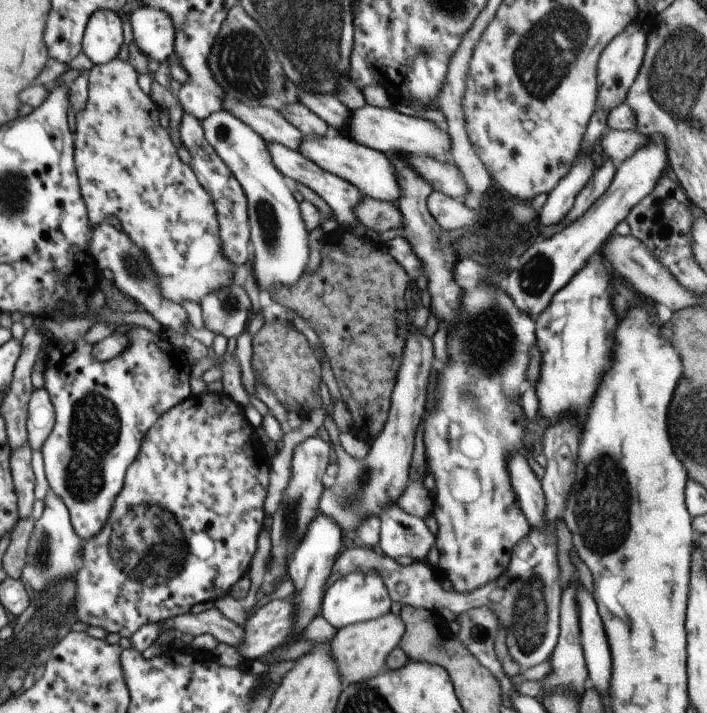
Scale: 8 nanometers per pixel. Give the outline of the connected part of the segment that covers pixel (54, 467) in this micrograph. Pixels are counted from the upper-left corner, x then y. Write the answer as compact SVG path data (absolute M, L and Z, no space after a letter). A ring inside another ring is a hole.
M142 326L132 328L130 346L108 362L96 360L93 345L83 338L62 344L64 346L61 348L65 348L65 352L50 344L46 348L48 356L44 357L50 370L44 376L46 384L43 388L54 406L56 422L41 453L49 488L67 505L72 525L85 542L98 535L110 518L112 504L122 490L127 468L140 452L148 430L159 422L160 416L192 395L190 378L193 367L186 349L174 347L167 334L154 333L150 328Z

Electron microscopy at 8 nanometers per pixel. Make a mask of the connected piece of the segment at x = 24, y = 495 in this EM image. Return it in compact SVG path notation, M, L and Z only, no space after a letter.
M24 442L18 450L13 450L12 474L14 476L17 491L19 492L20 516L31 516L32 504L34 504L34 484L36 477L32 472L32 448L29 442Z

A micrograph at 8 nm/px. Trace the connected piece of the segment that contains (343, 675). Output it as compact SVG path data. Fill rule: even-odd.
M393 613L386 614L376 620L357 622L344 628L339 628L331 639L330 654L338 666L340 678L348 682L372 680L387 668L386 660L390 652L398 647L405 633L404 621Z

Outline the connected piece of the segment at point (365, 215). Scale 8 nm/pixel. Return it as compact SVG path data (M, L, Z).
M363 196L354 208L354 214L358 222L369 229L369 233L377 235L392 228L402 228L404 220L395 203L388 201L374 200L368 196Z

